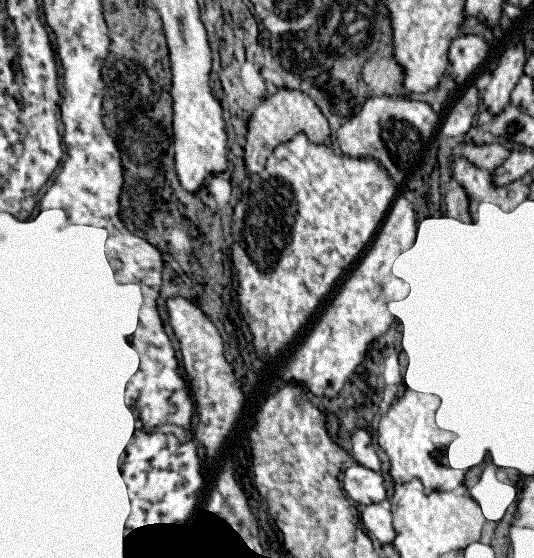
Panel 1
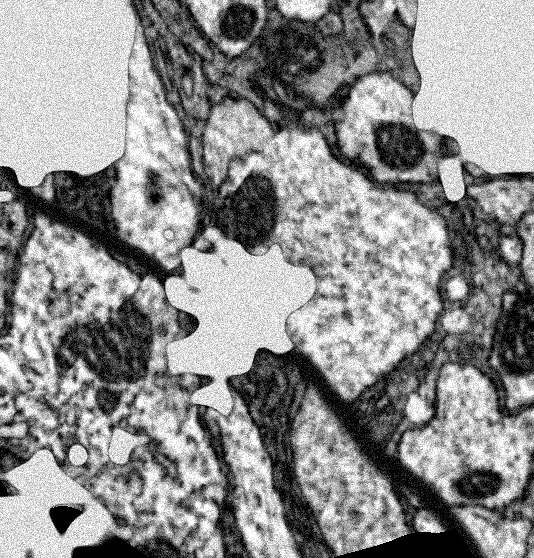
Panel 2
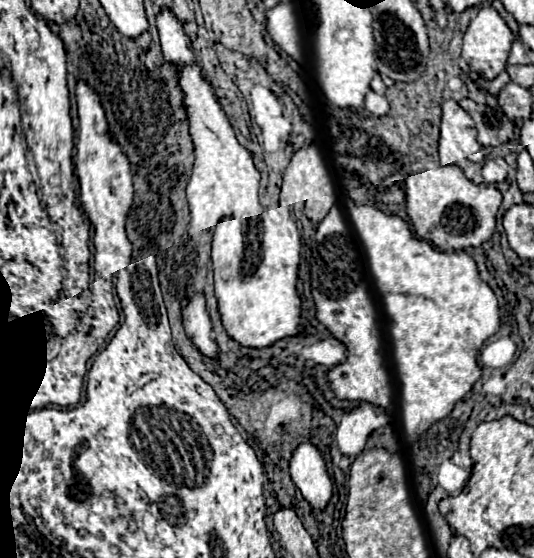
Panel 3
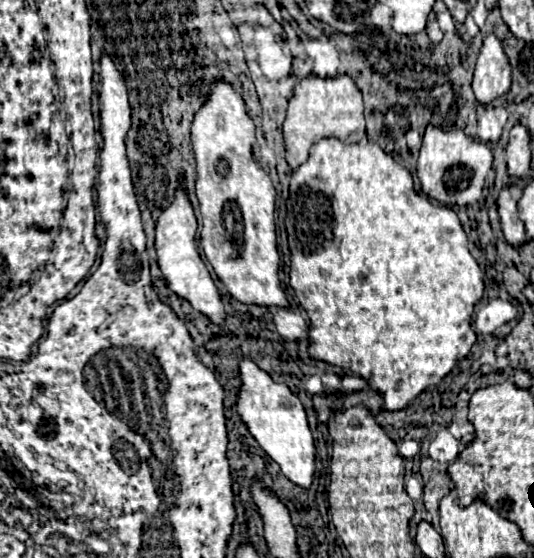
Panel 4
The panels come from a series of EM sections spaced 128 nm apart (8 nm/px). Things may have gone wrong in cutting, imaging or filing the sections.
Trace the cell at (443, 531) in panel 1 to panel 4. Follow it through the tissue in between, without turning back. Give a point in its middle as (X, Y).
(484, 552)

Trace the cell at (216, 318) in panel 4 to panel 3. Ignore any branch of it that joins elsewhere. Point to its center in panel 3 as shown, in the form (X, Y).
(197, 324)

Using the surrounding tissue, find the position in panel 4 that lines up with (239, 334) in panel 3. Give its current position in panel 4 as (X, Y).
(222, 265)

